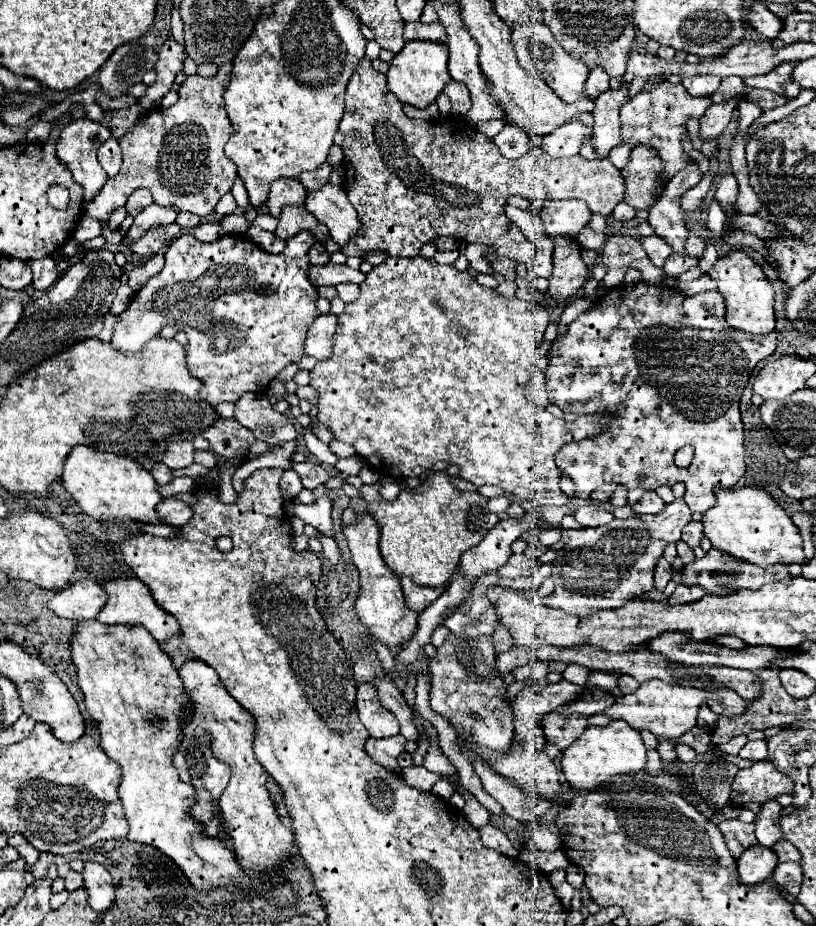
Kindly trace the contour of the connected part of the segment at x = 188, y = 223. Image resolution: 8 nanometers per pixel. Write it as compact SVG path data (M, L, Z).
M179 212L179 216L177 216L177 224L183 228L183 230L193 230L195 226L199 226L199 216L193 216L191 212Z

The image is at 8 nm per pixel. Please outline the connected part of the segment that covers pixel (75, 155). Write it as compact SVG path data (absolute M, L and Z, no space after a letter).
M73 120L71 124L67 124L57 140L55 140L55 146L57 146L57 158L67 162L73 178L83 184L85 188L85 200L93 198L97 190L103 188L103 184L107 182L107 174L105 170L101 168L101 164L97 162L97 148L109 138L109 130L97 122L91 122L91 120Z

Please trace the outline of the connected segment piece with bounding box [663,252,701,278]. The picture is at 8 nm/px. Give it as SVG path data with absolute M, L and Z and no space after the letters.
M673 252L673 254L669 256L669 260L665 262L665 268L663 268L663 270L665 270L667 276L677 278L677 276L681 276L683 272L687 272L689 268L695 268L695 266L699 264L699 260L701 260L701 258L697 258L697 256Z

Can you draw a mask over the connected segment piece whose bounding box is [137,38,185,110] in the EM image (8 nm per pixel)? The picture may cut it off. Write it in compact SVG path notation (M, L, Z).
M173 38L163 42L157 48L157 54L159 54L159 62L155 64L157 80L153 86L147 88L145 96L141 96L137 100L139 106L145 110L153 110L153 108L161 106L161 98L171 90L171 84L175 82L175 76L181 72L183 60L185 60L183 46L179 42L175 42Z

